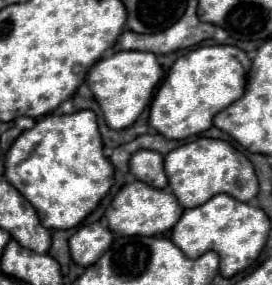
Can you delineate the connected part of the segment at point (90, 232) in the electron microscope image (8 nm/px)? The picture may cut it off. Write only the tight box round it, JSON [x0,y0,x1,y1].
[69,222,113,266]

